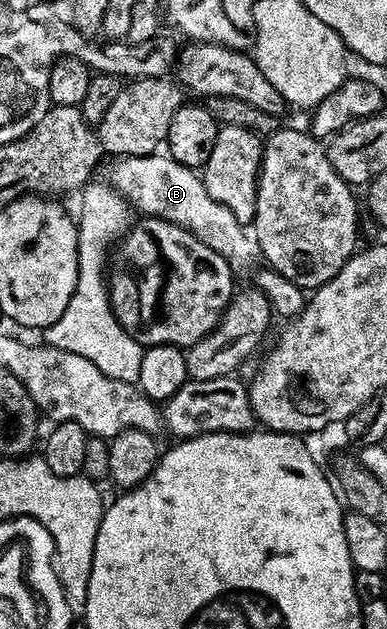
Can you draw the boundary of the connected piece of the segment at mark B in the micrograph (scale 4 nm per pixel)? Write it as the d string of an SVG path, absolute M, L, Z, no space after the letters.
M167 155L121 156L119 159L113 160L112 163L112 170L106 177L107 184L111 185L137 214L159 217L161 221L169 221L172 225L190 231L202 243L206 243L206 247L218 251L218 255L222 255L222 259L226 259L226 263L234 271L251 267L254 245L249 234L248 237L244 234L247 233L245 226L240 225L238 219L234 219L234 215L230 215L230 211L226 211L226 207L222 207L222 203L210 199L204 186L204 178L195 168L183 166L182 163L172 160Z

